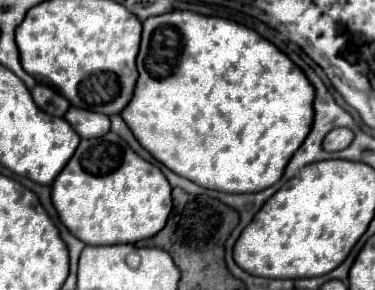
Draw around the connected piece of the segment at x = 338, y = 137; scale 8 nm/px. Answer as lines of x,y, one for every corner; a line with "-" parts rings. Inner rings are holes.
334,128
326,134
322,144
328,152
336,152
336,150
348,148
350,142
352,142
352,130
350,128

